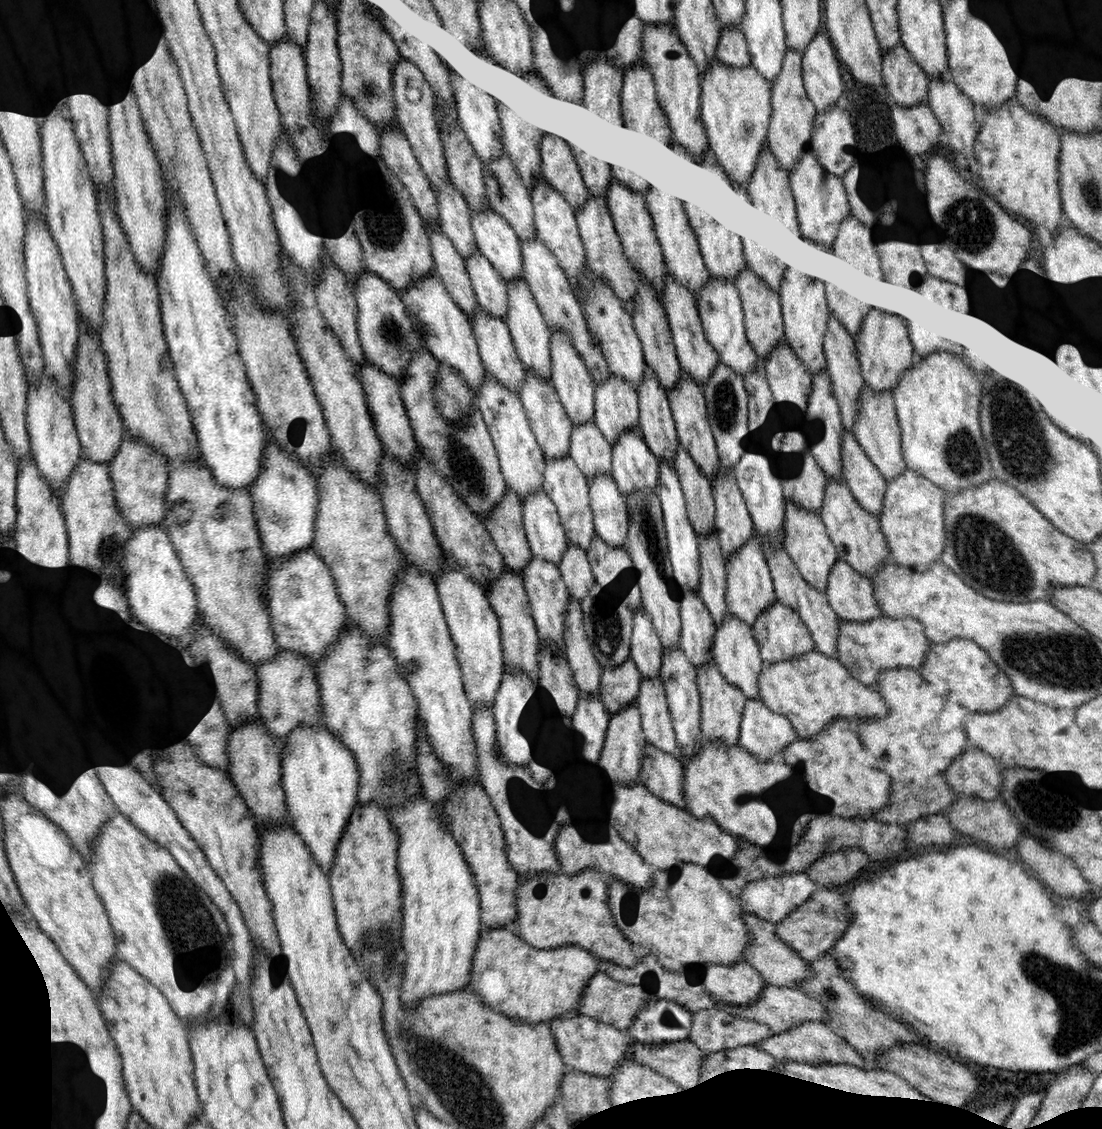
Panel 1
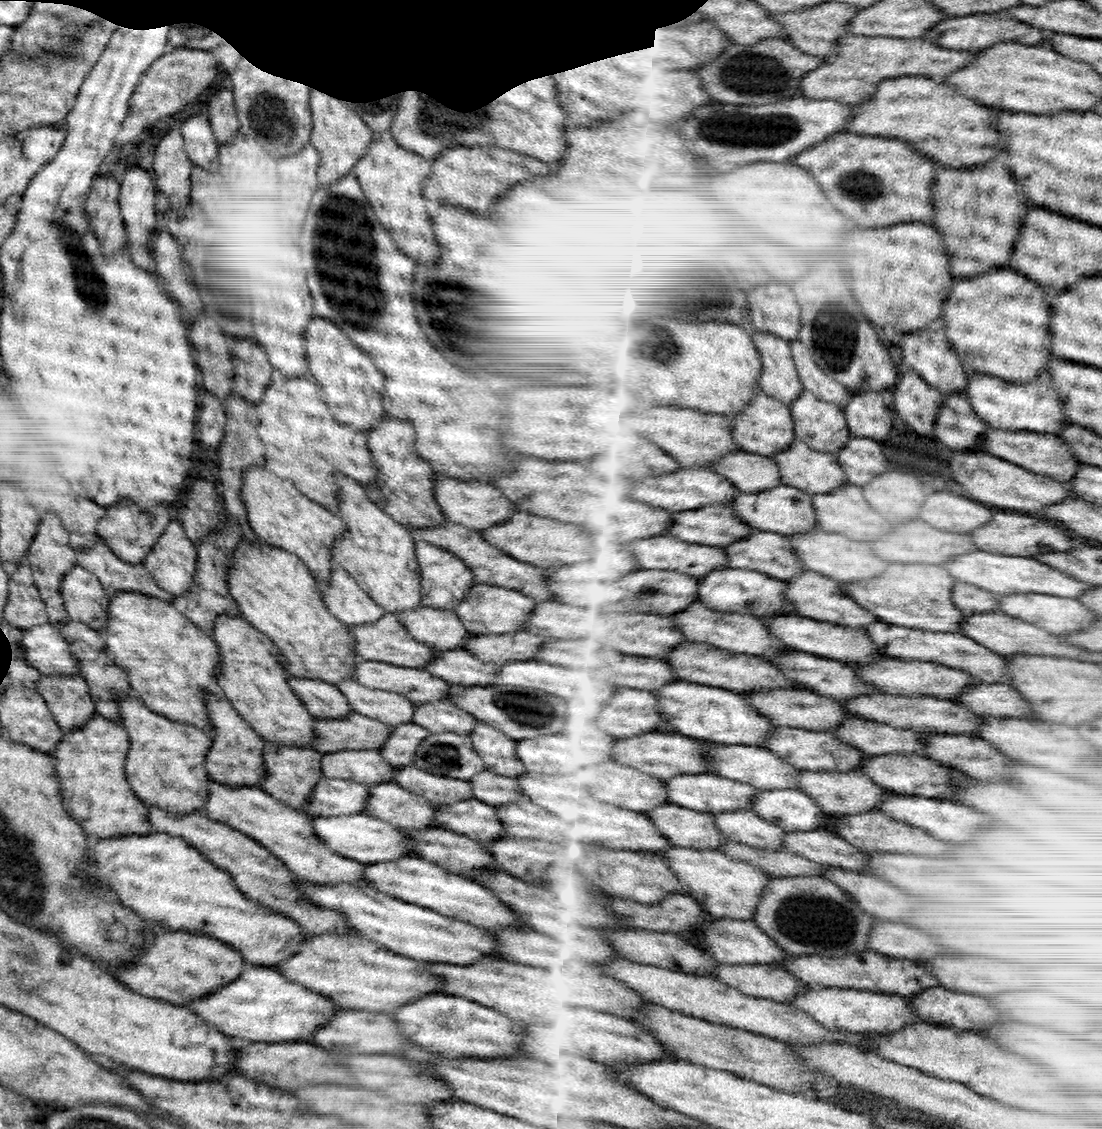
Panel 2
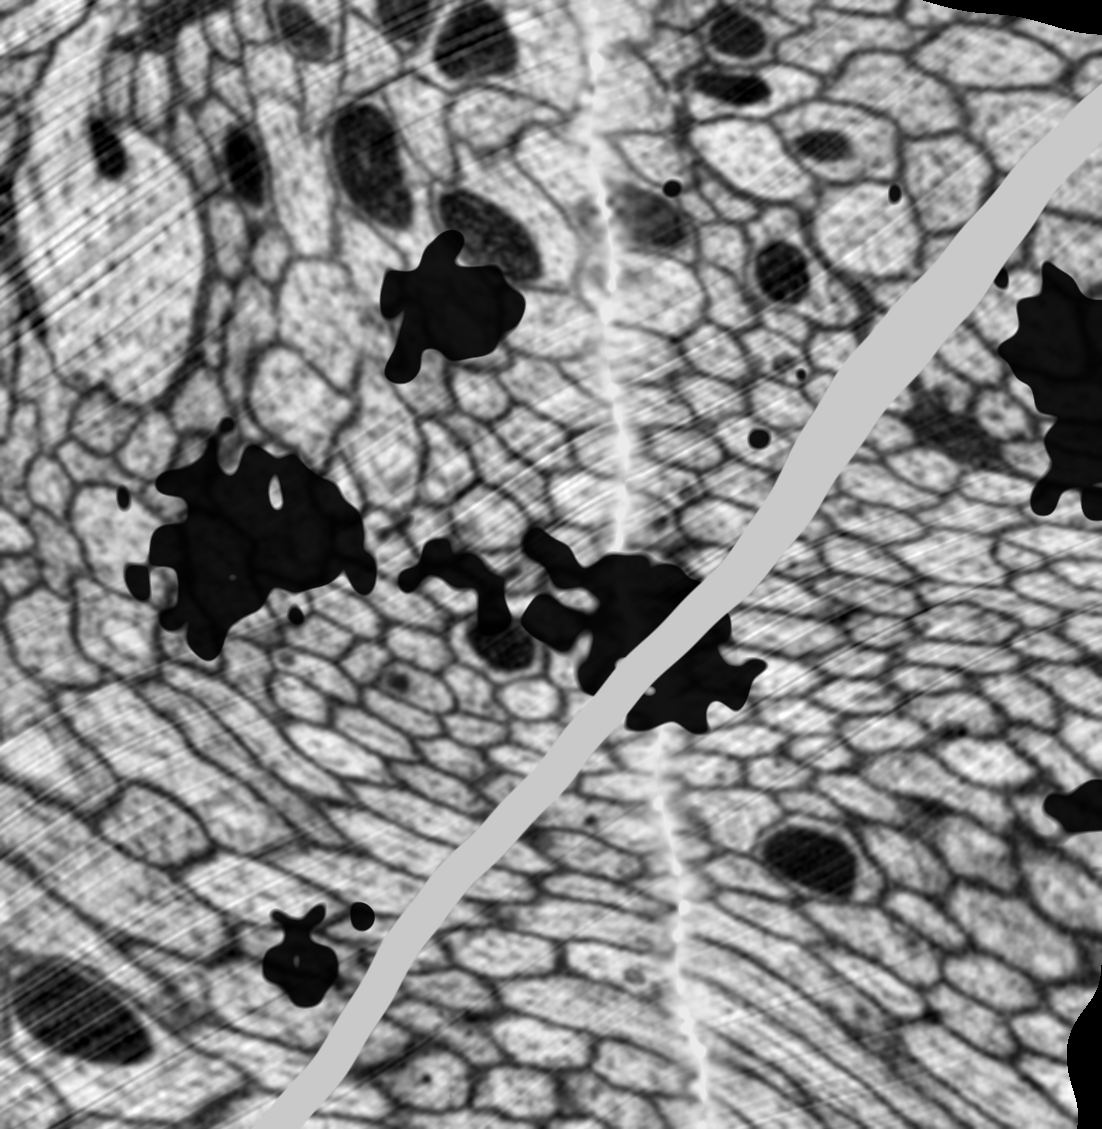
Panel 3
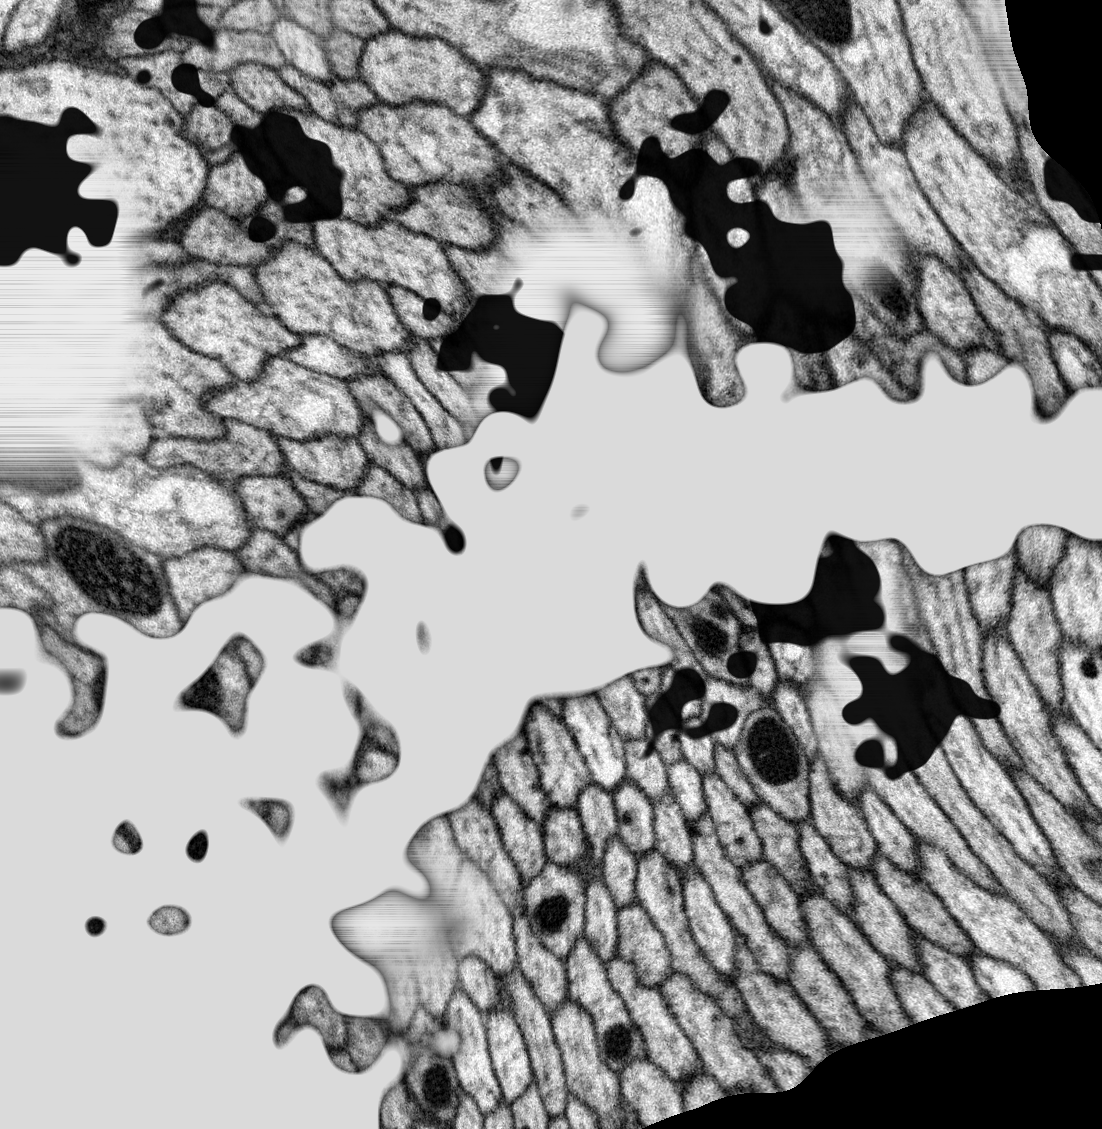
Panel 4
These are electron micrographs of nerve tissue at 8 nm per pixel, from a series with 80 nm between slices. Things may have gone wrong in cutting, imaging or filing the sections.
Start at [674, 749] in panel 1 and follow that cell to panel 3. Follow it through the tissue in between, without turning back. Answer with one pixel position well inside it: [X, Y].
[346, 610]

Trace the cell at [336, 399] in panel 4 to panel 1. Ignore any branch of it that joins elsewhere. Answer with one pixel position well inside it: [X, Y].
[815, 692]

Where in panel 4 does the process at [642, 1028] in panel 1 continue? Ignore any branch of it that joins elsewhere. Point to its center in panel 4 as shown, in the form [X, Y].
[306, 53]

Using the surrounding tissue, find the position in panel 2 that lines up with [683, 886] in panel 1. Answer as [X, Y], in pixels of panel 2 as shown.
[180, 646]

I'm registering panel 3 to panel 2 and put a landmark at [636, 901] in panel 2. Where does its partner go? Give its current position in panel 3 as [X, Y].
[631, 848]

